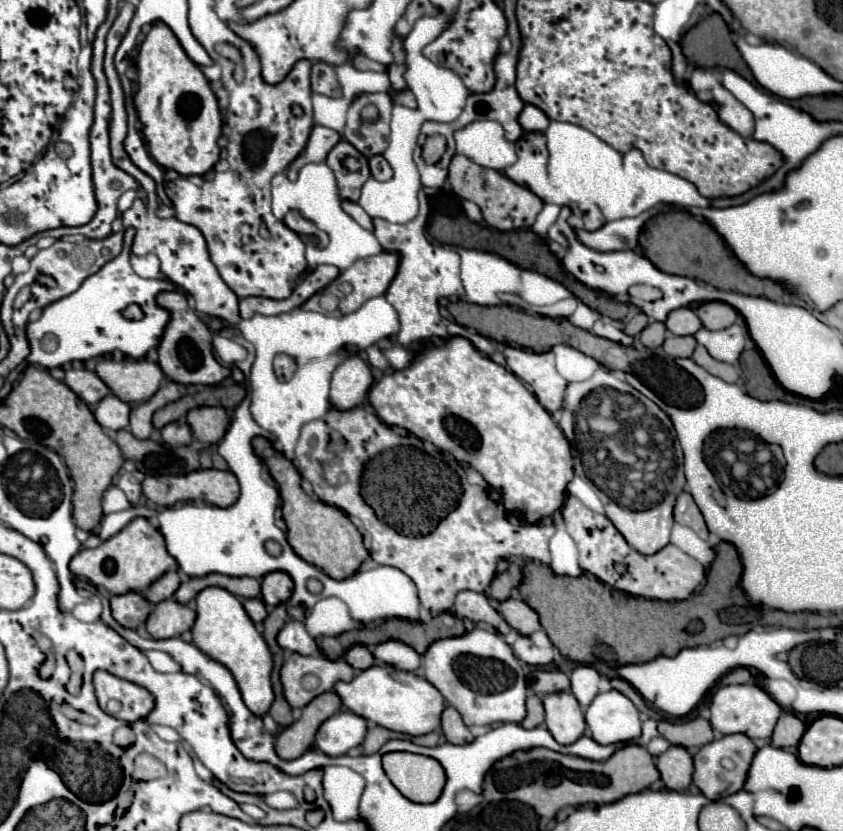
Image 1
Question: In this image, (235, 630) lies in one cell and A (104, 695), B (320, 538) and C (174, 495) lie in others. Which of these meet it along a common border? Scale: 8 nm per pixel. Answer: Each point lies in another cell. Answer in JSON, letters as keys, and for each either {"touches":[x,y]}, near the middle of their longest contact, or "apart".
{"A":"apart","B":"apart","C":"apart"}

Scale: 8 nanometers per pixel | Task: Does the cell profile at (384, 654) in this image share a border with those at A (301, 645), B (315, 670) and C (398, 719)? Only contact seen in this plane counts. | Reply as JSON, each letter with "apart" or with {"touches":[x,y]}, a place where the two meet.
{"A":"apart","B":"apart","C":{"touches":[395,667]}}

